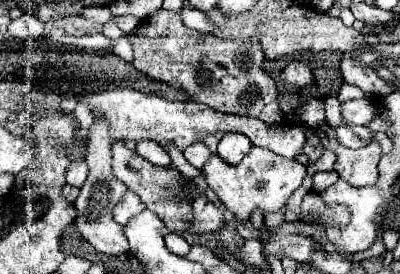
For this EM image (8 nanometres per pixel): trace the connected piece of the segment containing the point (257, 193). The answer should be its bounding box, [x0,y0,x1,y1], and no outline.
[203,146,307,220]

